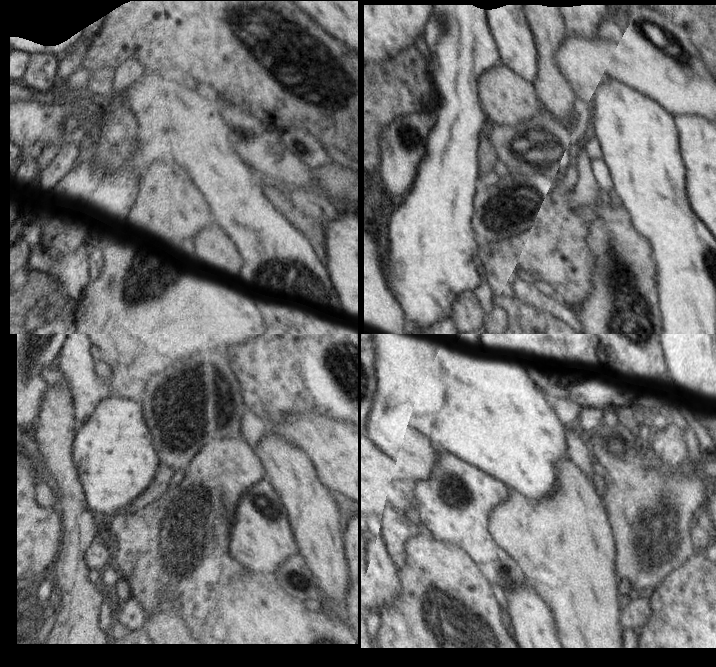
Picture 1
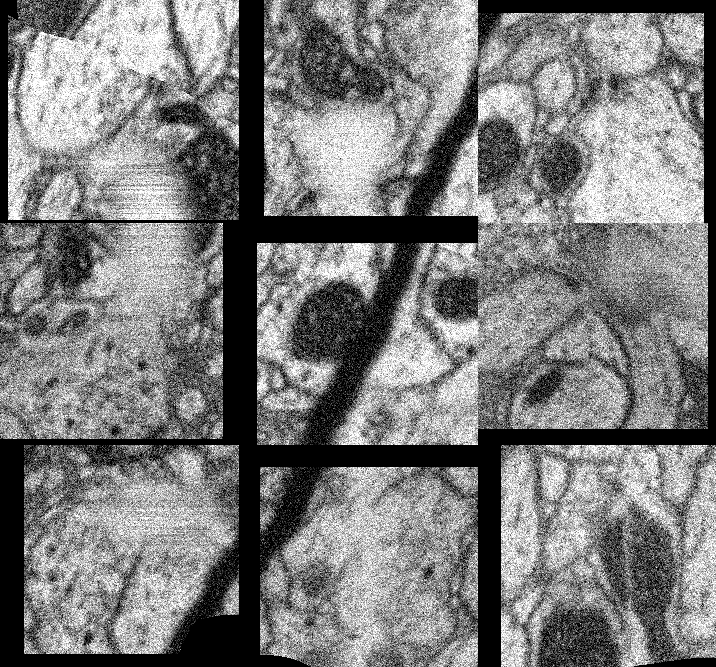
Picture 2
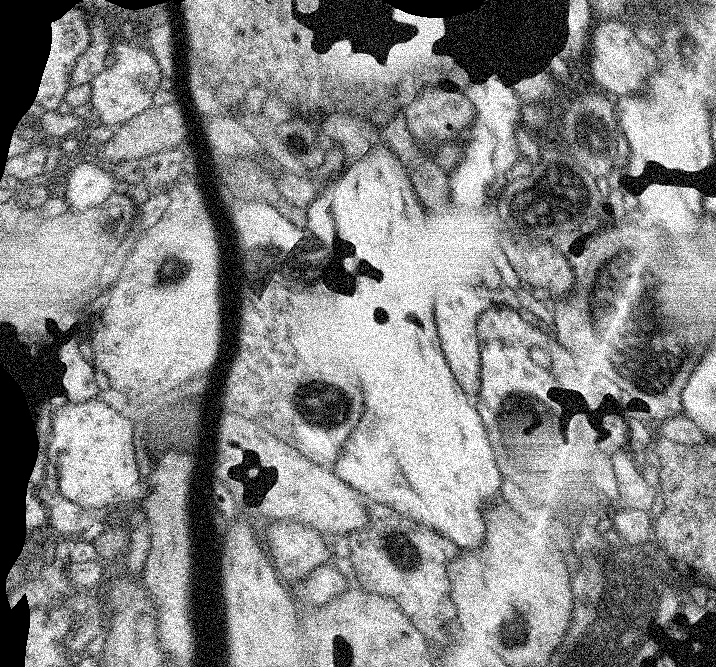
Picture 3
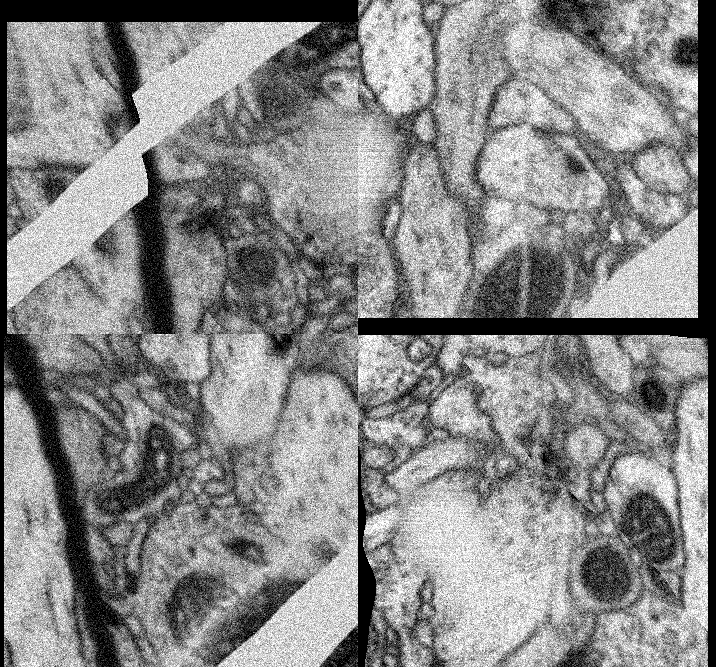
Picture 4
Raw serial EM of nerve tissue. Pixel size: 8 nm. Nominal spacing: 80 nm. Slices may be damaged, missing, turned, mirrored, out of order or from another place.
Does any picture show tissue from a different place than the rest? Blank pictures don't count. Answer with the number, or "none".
none

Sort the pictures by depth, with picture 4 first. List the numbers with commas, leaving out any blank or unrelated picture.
4, 2, 3, 1

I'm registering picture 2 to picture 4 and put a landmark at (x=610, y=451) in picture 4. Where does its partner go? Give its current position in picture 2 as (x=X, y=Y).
(x=528, y=77)

